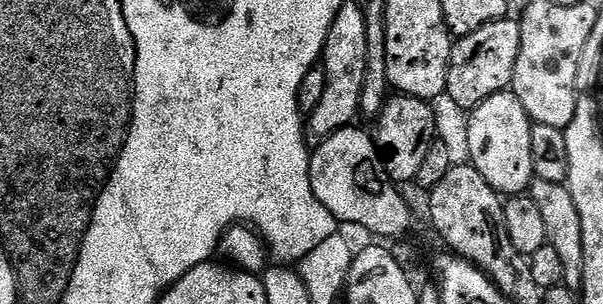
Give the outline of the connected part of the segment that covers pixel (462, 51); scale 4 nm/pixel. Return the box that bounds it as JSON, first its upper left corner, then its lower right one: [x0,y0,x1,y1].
[445,18,522,110]

